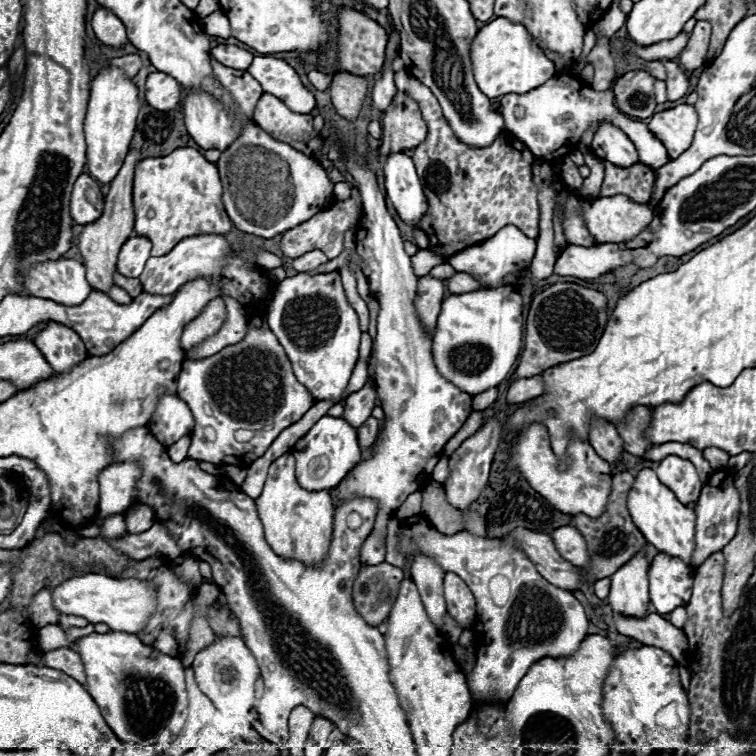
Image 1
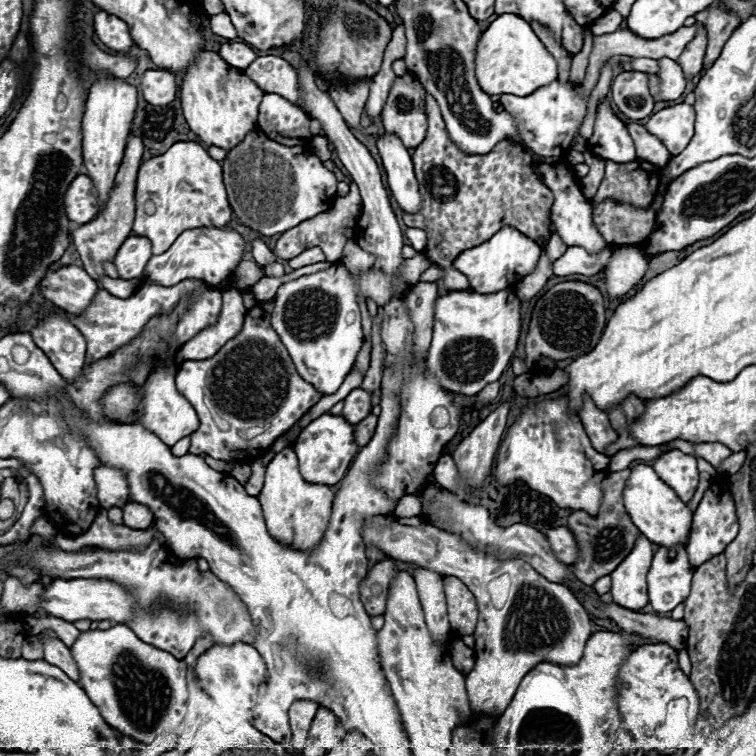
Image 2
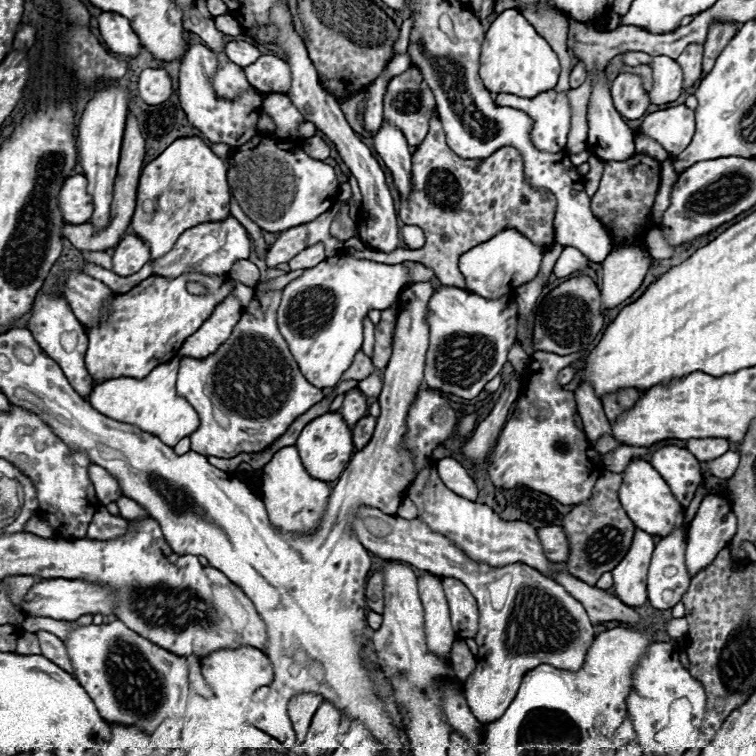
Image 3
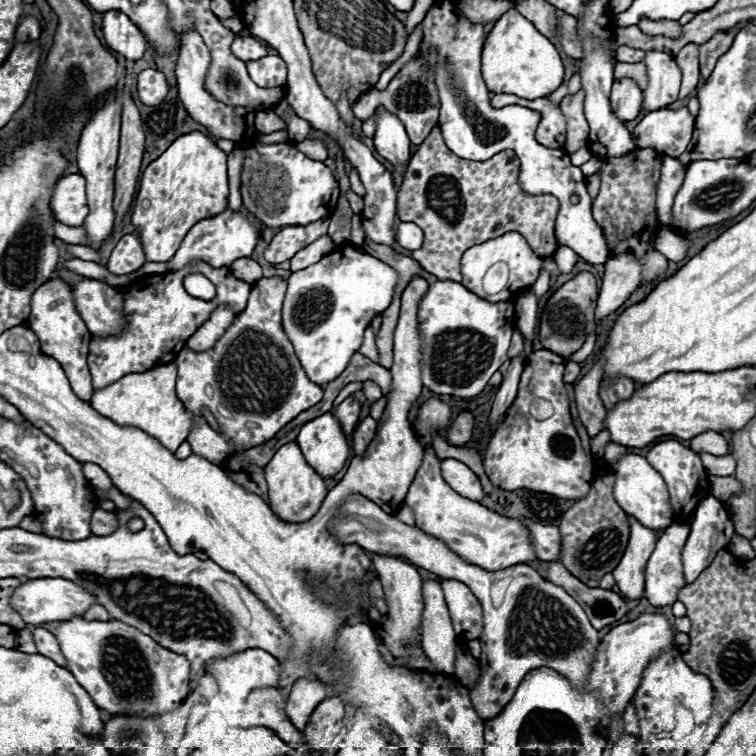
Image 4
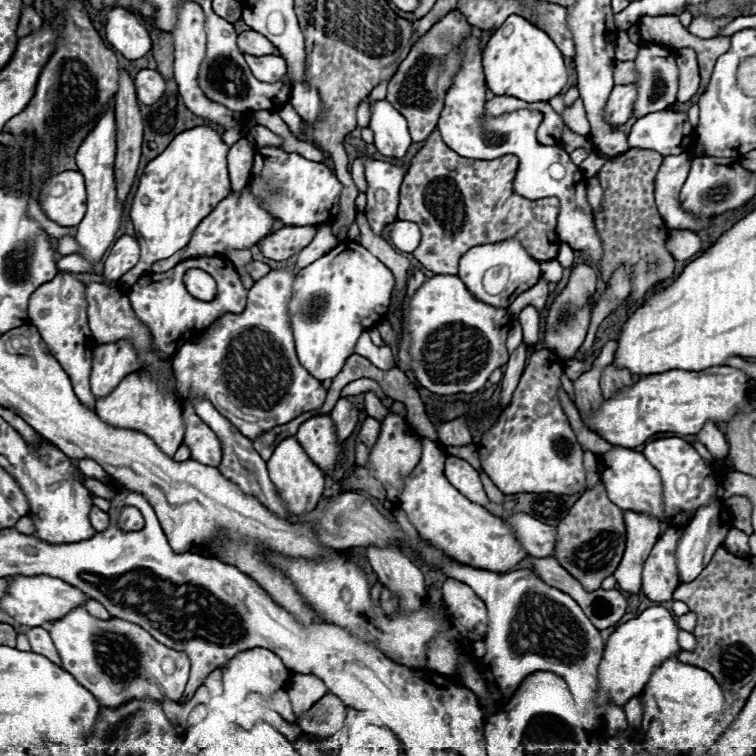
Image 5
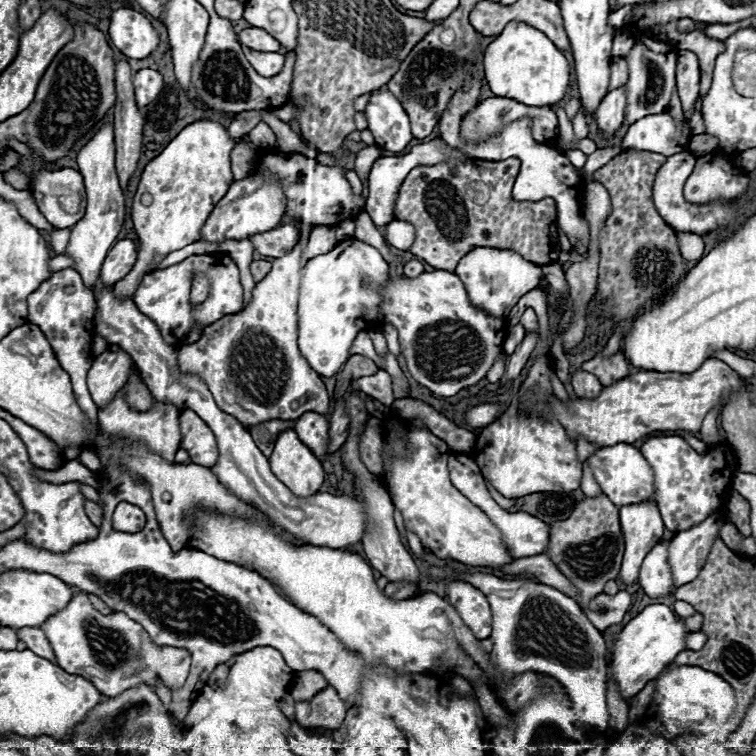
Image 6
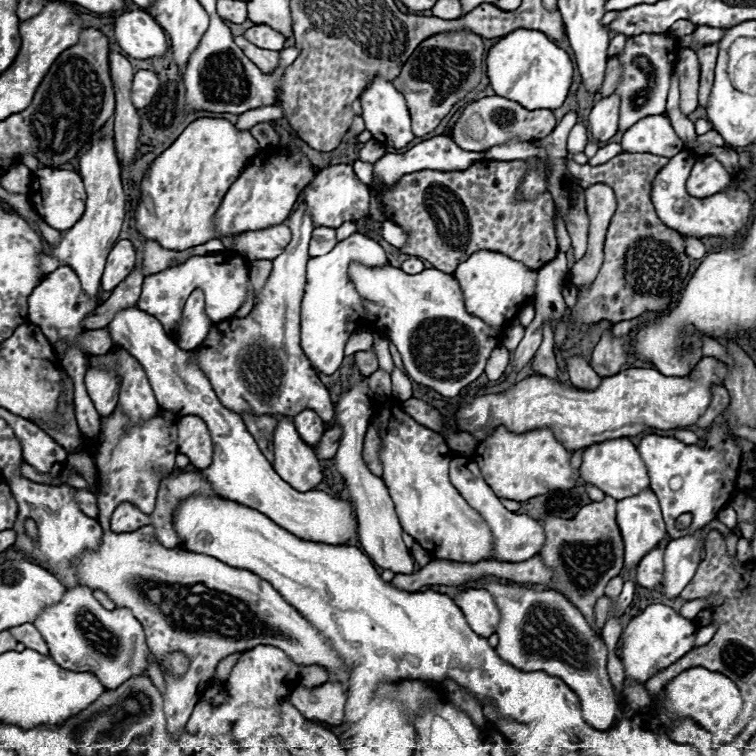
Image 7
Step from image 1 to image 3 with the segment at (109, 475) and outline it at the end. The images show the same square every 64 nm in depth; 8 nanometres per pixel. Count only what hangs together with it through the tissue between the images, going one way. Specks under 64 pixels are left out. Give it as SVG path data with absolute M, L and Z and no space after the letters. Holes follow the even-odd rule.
M90 464L88 468L88 476L92 480L92 484L96 486L96 496L98 500L106 506L110 502L116 502L122 492L120 492L120 486L116 484L116 480L112 480L112 476L108 472L104 472L104 468L96 466L96 464Z

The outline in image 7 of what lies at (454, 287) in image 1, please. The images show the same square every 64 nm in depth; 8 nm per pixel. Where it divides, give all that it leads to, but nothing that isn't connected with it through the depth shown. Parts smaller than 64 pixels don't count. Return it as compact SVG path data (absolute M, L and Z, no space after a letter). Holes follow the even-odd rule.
M480 160L464 172L440 172L440 170L418 170L400 178L394 186L382 190L380 200L384 206L386 220L402 226L408 232L408 242L400 248L408 256L428 260L436 270L452 274L460 262L468 260L478 250L494 250L508 258L522 262L530 270L542 268L546 262L556 258L558 244L554 238L554 200L550 192L540 192L534 200L518 200L516 192L524 176L532 168L524 160Z

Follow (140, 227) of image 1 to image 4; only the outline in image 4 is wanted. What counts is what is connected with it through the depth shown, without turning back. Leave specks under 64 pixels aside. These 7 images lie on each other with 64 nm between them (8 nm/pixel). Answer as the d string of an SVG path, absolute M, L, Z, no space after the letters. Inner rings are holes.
M206 132L178 136L170 148L148 164L132 208L132 224L140 236L146 262L170 260L188 230L204 218L212 218L228 204L226 152Z

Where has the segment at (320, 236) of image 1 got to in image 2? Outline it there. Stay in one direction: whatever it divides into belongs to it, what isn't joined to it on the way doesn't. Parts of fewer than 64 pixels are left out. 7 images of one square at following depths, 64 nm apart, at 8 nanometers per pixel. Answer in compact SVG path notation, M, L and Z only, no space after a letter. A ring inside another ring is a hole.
M352 182L352 194L344 196L344 198L336 198L332 202L332 208L322 212L320 216L314 216L312 220L306 220L304 224L298 224L296 228L290 228L286 230L280 240L276 242L276 248L272 250L274 254L274 260L280 262L280 260L290 260L292 256L298 256L300 252L308 250L308 248L314 248L314 246L320 246L326 254L326 260L328 262L336 262L340 260L342 256L342 250L344 250L344 244L346 244L346 238L342 236L342 230L344 226L354 226L356 220L360 216L360 194L358 194L358 188L356 184Z

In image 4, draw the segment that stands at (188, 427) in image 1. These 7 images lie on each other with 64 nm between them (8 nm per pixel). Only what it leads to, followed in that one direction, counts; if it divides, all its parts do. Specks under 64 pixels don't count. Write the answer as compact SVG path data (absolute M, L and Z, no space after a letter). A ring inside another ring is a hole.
M170 362L170 364L154 366L148 372L128 374L128 376L120 378L116 384L96 390L90 404L96 412L100 412L104 418L116 422L118 426L140 428L146 434L150 434L152 438L156 438L164 448L168 448L170 452L176 452L176 448L186 440L186 436L190 432L192 414L178 400L174 384L176 384L176 364Z

